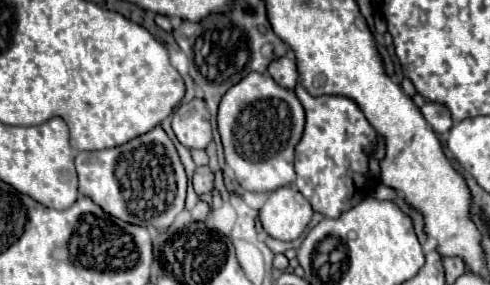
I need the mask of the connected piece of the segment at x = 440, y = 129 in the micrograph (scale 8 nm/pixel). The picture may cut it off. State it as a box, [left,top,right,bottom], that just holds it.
[421,101,453,135]

